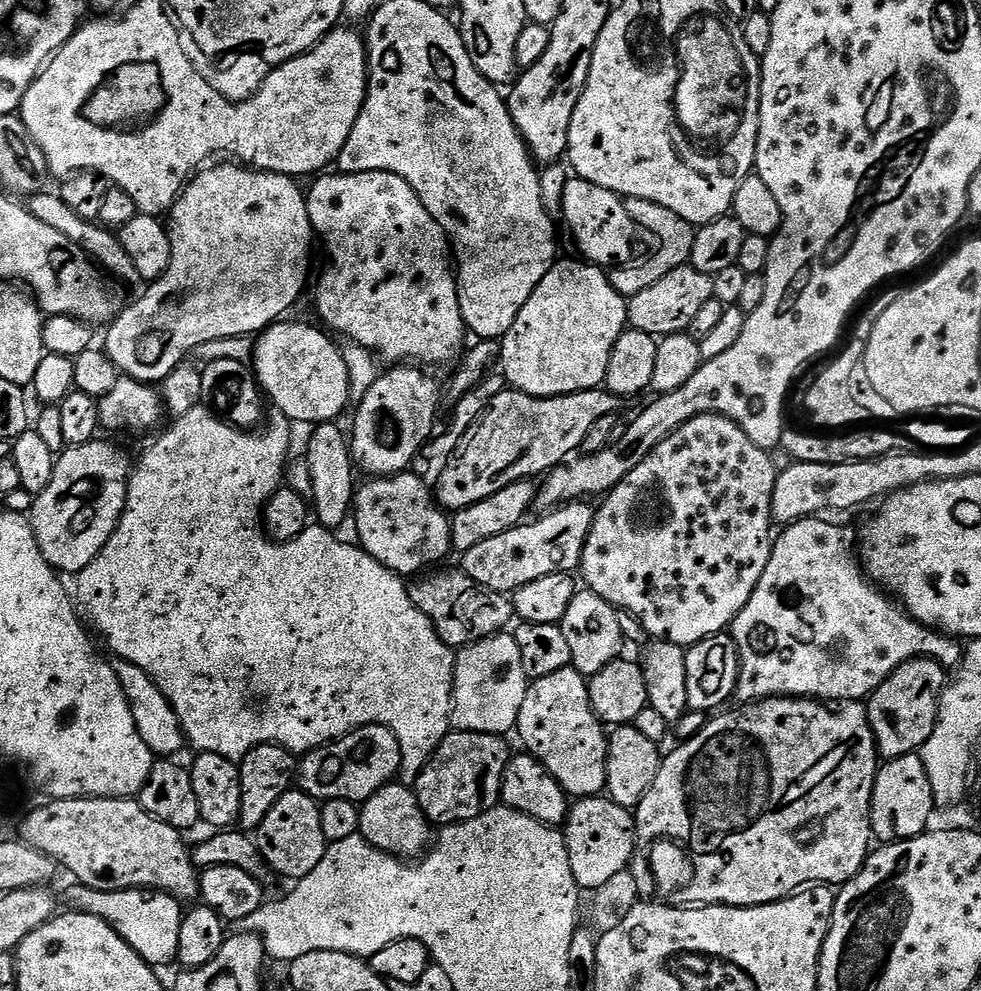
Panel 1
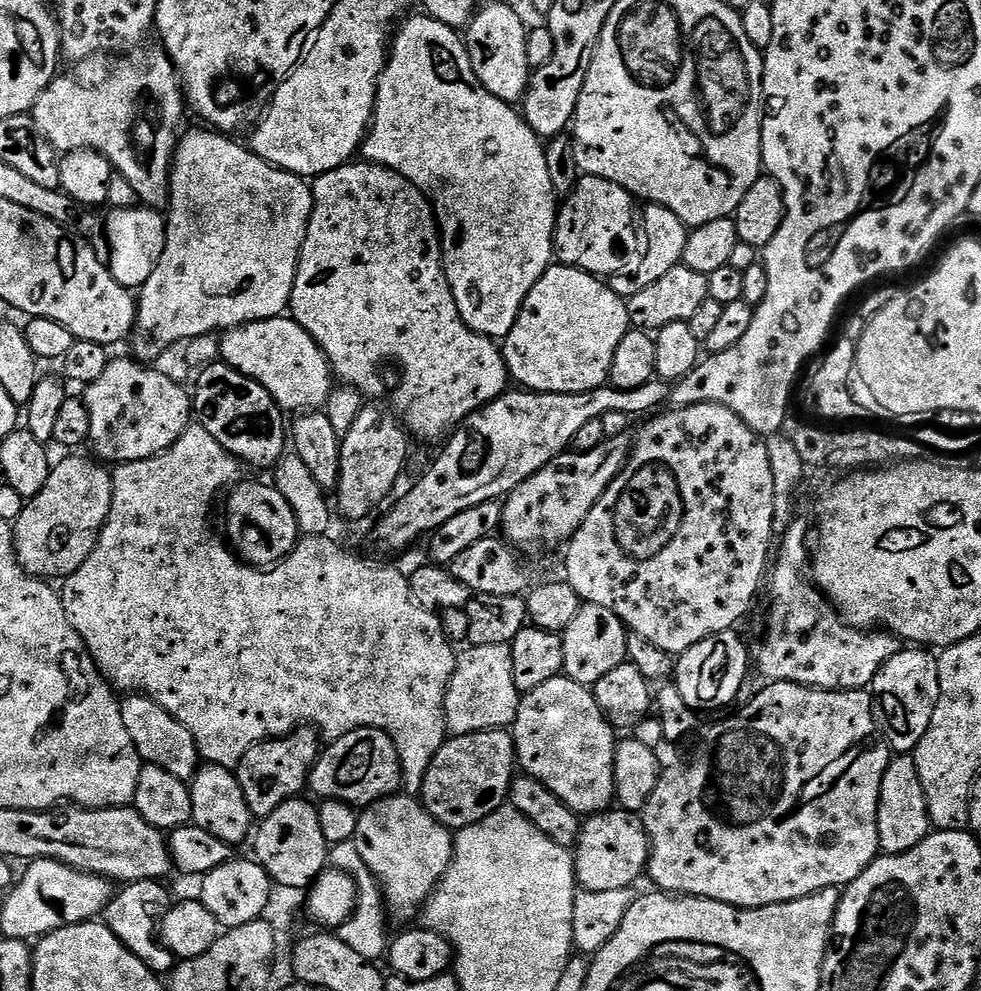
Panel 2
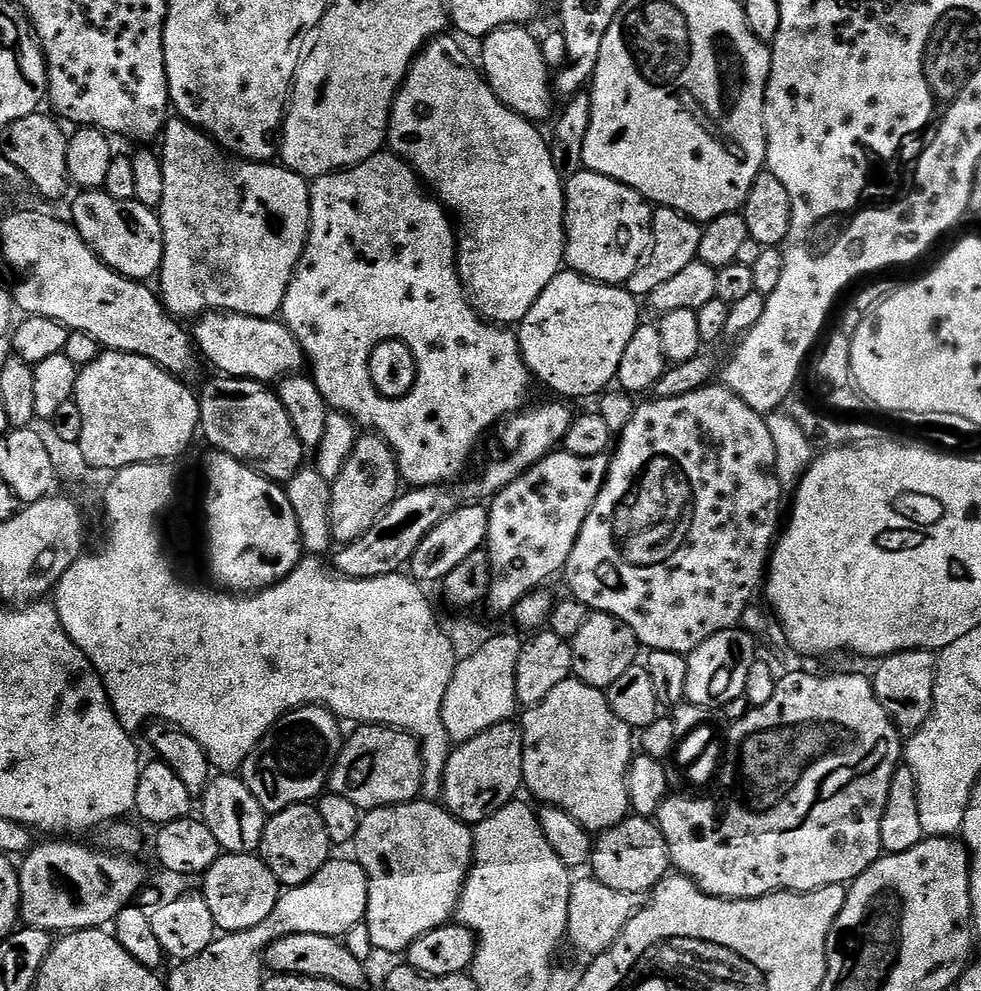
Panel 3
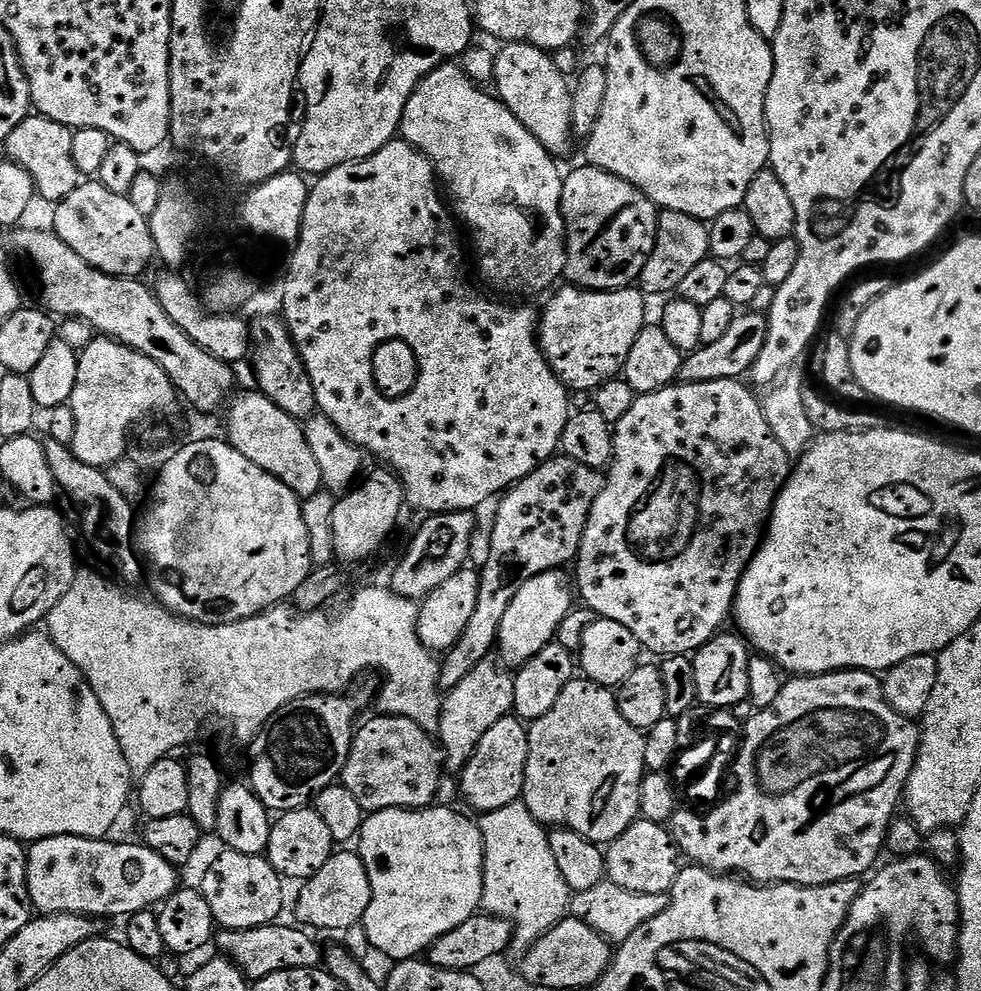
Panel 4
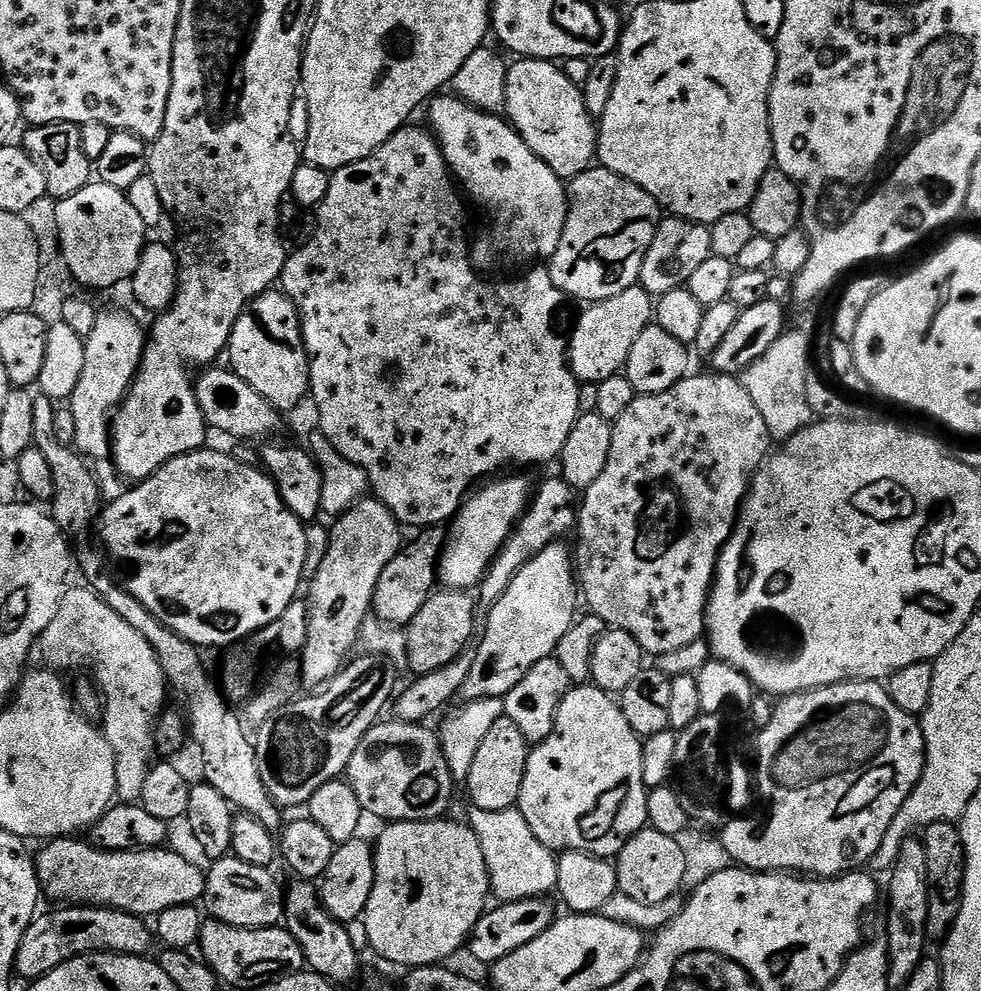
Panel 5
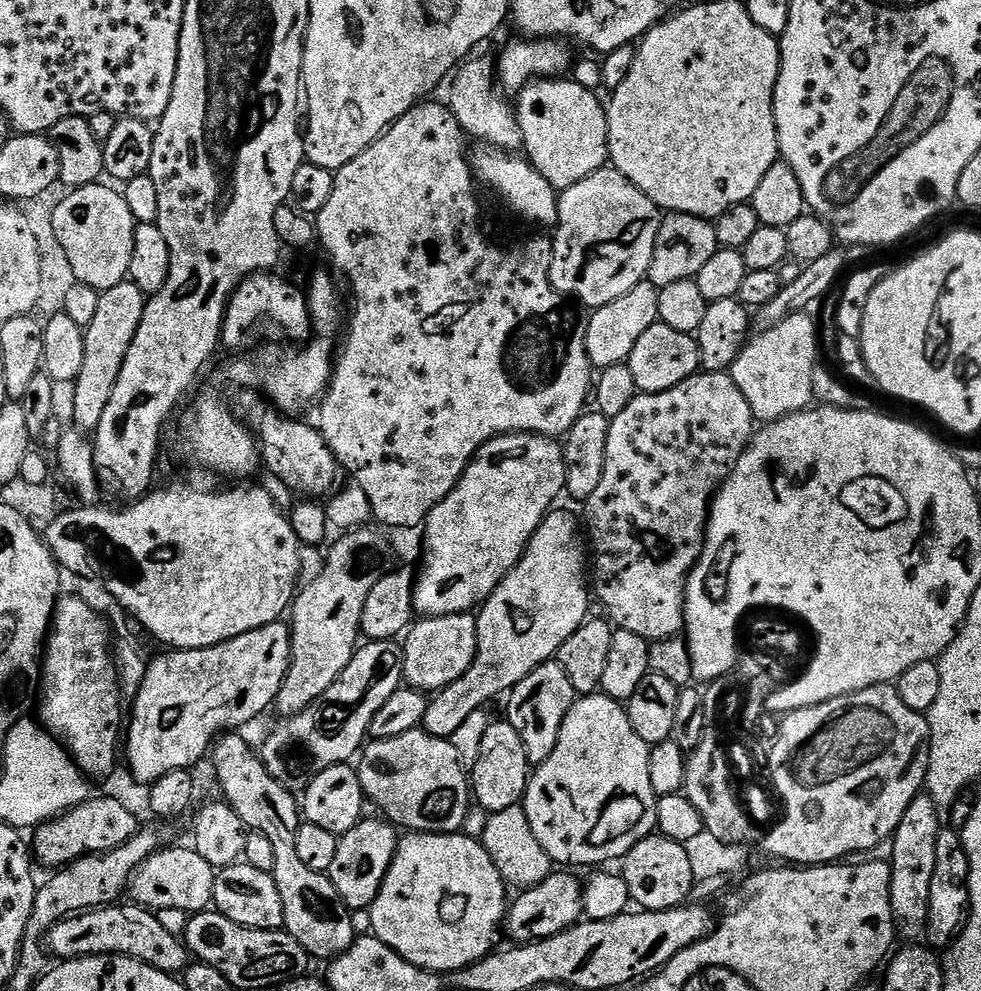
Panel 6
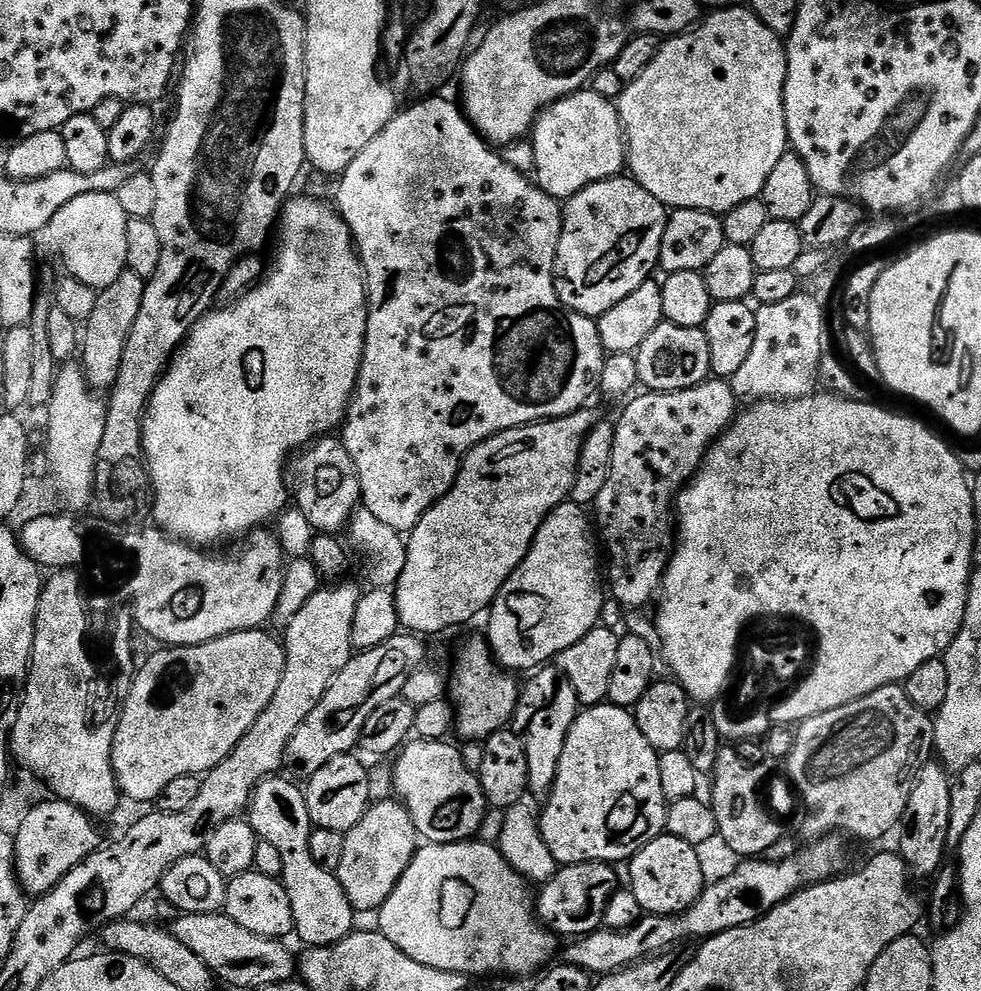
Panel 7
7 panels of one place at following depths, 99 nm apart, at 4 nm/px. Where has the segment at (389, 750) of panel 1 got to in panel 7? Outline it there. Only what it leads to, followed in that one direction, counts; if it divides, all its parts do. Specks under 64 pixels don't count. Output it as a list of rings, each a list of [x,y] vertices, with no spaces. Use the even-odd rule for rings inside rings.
[[[413,739],[399,749],[392,768],[392,788],[395,799],[404,805],[416,827],[417,837],[430,844],[463,844],[471,841],[472,836],[484,824],[484,815],[490,812],[488,800],[480,786],[480,777],[471,772],[464,761],[464,753],[459,747],[444,740],[426,742]]]

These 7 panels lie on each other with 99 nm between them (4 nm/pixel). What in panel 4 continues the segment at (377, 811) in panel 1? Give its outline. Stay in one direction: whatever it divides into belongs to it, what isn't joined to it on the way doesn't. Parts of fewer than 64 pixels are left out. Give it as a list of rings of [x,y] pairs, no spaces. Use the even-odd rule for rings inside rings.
[[[429,806],[387,808],[373,812],[365,819],[358,837],[358,854],[366,866],[372,887],[370,906],[366,906],[362,921],[369,949],[377,948],[392,962],[411,960],[427,953],[436,940],[481,911],[484,839],[479,823],[471,815],[468,816],[463,816],[456,808]]]

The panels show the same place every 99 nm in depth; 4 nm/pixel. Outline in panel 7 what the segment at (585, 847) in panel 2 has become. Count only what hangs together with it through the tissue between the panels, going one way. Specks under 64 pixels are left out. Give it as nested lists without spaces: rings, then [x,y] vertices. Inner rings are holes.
[[[667,834],[656,836],[646,847],[639,848],[627,868],[627,887],[634,898],[638,898],[641,909],[654,916],[675,916],[684,912],[706,887],[694,845]]]

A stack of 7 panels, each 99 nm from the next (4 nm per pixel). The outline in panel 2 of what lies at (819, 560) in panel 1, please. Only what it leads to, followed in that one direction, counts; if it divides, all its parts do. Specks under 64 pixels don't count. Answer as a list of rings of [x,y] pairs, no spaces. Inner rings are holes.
[[[803,518],[792,521],[790,530],[779,541],[774,563],[770,568],[772,597],[768,600],[768,629],[760,644],[760,672],[768,682],[794,682],[807,688],[824,688],[827,692],[855,692],[864,690],[872,680],[898,654],[901,641],[891,632],[855,628],[841,613],[832,607],[827,596],[810,579],[810,544],[808,548],[808,524]]]

